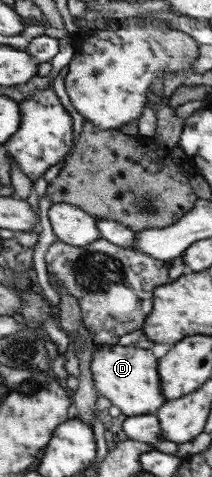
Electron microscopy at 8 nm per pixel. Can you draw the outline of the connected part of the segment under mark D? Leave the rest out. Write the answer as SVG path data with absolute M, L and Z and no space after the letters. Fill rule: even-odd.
M104 345L94 346L91 363L92 375L100 396L106 396L125 416L156 414L168 401L162 389L160 358L151 349L134 346Z

